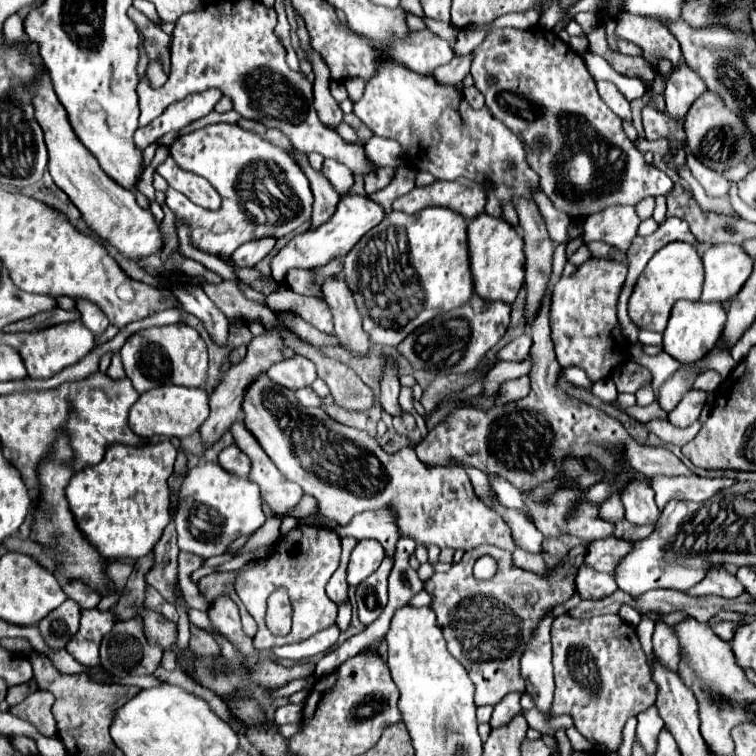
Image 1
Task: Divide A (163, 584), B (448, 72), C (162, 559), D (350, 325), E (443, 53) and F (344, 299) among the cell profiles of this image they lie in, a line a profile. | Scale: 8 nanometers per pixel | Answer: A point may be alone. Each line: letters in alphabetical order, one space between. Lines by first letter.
A C
B
D F
E

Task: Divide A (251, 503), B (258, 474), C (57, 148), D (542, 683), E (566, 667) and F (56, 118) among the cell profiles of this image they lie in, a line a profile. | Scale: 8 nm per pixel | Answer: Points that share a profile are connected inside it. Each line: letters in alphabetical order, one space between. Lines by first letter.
A
B
C F
D
E

